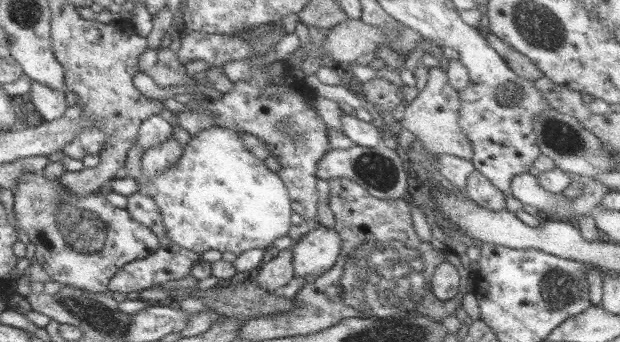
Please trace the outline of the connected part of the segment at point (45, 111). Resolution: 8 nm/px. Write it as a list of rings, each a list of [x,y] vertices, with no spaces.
[[[31,80],[29,95],[31,104],[39,113],[43,121],[52,121],[63,116],[67,105],[65,104],[65,93],[56,89],[49,89]]]

